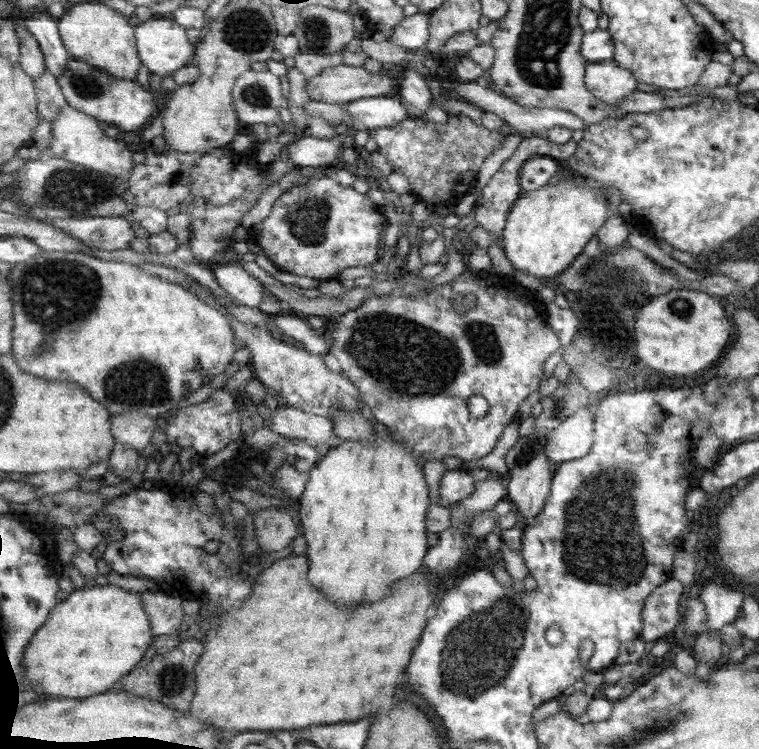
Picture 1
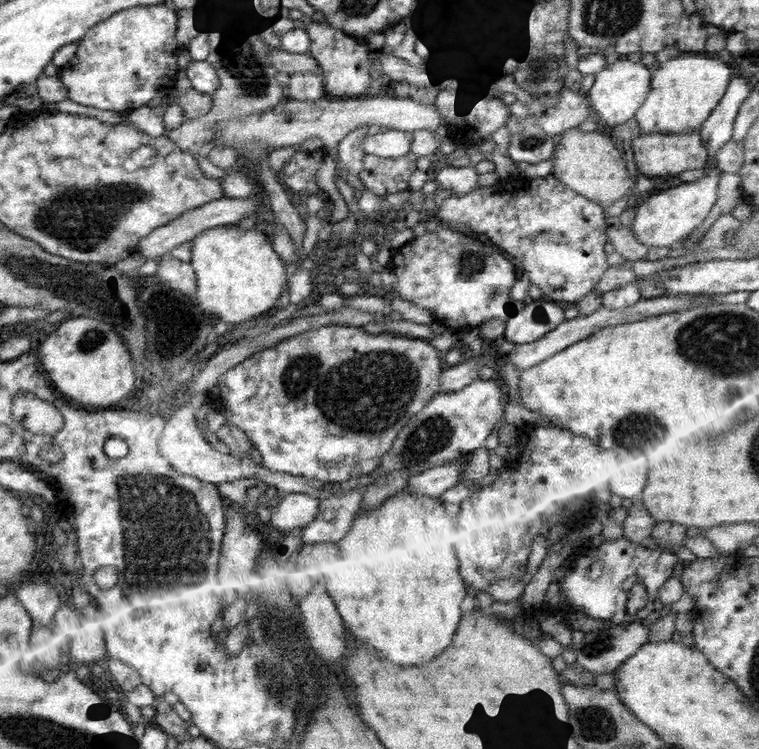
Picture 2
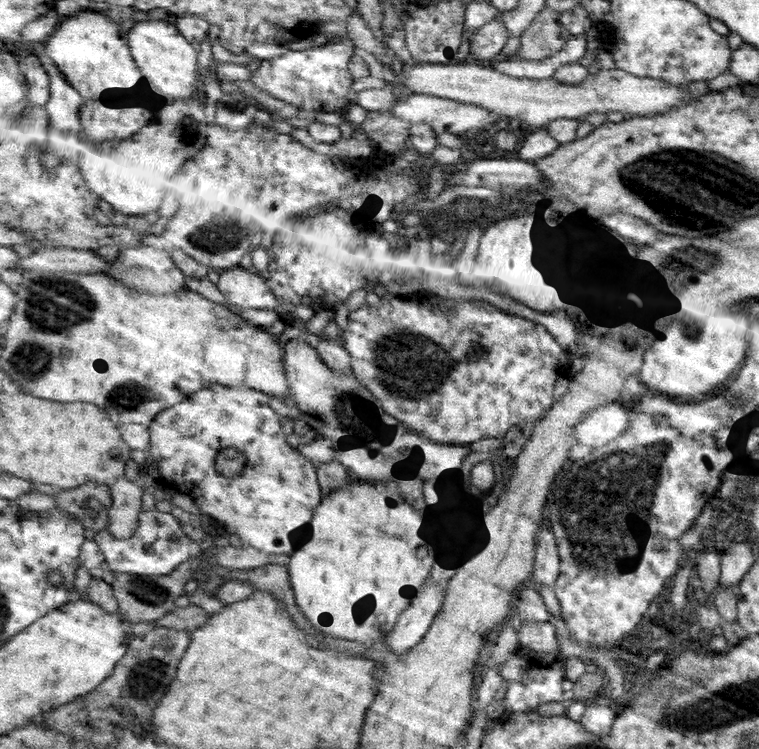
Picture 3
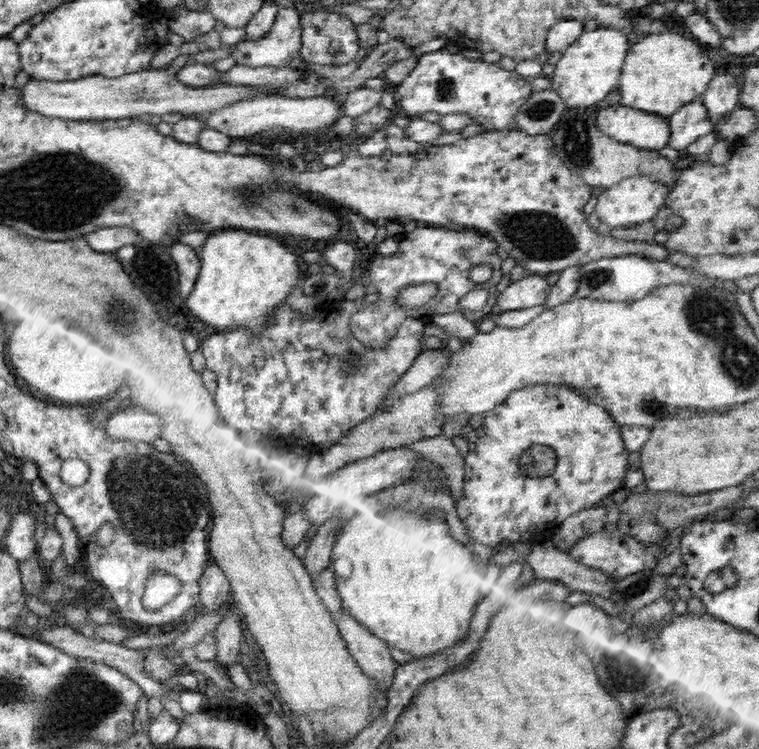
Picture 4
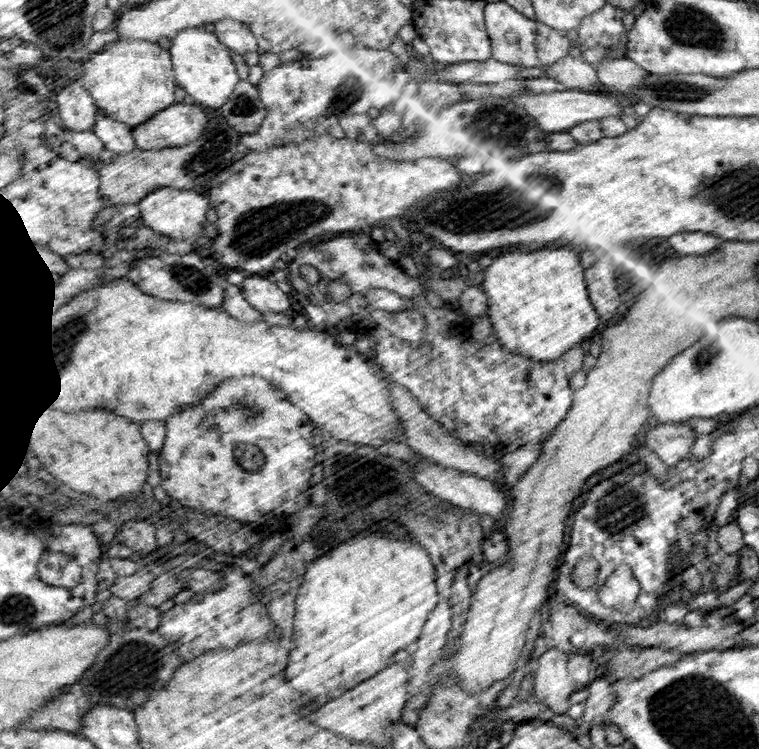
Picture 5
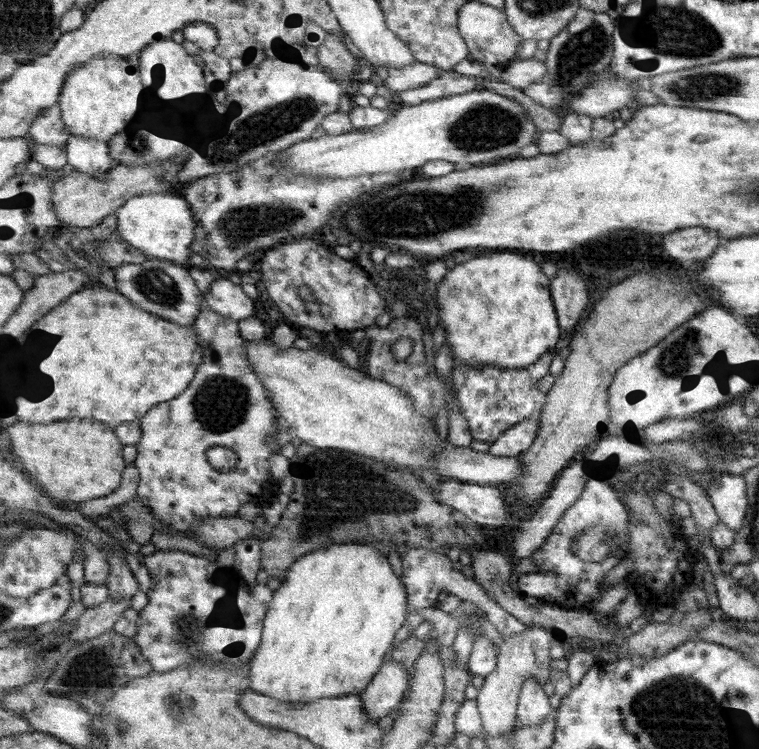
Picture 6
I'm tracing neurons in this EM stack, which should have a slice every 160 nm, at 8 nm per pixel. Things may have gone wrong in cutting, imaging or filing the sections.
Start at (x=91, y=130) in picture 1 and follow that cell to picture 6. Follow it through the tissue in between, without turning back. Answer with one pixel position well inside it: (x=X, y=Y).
(x=164, y=226)

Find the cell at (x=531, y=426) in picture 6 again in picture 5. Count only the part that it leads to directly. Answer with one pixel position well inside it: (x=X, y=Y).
(x=516, y=464)

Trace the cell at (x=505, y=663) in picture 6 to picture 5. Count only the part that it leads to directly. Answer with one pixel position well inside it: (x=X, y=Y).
(x=566, y=631)

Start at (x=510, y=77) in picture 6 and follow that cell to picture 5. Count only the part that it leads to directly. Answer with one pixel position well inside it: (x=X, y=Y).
(x=574, y=74)

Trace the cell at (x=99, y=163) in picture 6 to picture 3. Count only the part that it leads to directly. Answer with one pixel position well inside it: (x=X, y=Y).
(x=65, y=107)

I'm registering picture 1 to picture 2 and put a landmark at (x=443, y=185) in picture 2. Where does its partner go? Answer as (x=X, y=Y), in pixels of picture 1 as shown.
(x=337, y=150)

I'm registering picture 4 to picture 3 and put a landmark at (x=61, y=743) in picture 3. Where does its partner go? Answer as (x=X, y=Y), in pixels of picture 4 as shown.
(x=698, y=740)

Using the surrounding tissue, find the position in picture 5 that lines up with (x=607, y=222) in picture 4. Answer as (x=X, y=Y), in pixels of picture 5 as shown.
(x=185, y=219)

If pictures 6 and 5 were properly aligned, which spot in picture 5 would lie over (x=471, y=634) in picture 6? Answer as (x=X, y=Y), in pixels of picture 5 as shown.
(x=494, y=638)

